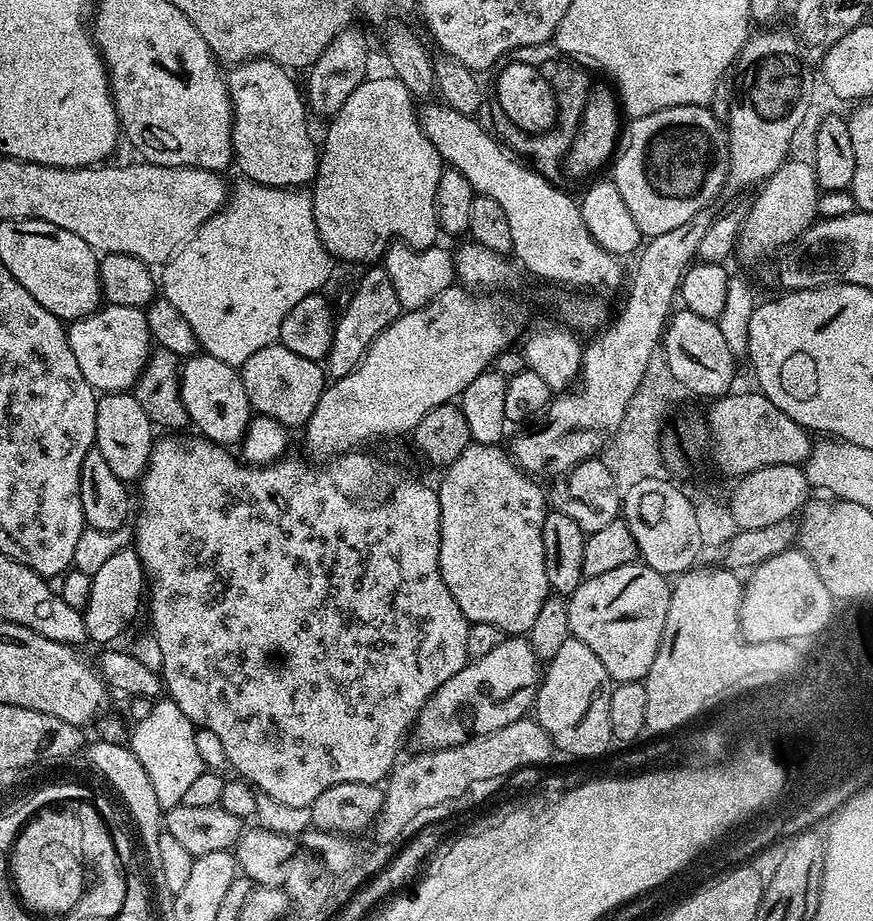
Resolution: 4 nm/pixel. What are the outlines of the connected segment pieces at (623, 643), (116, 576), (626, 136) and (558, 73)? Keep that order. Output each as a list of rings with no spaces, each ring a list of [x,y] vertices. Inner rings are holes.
[[[643,562],[589,576],[567,597],[572,636],[594,650],[616,684],[643,681],[654,663],[654,654],[658,654],[671,597],[669,577],[650,570]]]
[[[129,546],[111,555],[91,577],[90,602],[82,613],[89,641],[104,646],[112,638],[124,636],[132,619],[139,614],[140,599],[146,596],[146,573],[135,547]]]
[[[703,104],[663,108],[637,120],[629,119],[622,132],[622,147],[611,168],[610,180],[616,184],[626,202],[626,209],[630,210],[631,217],[645,237],[666,234],[666,230],[678,230],[678,226],[705,211],[709,207],[707,204],[720,191],[725,191],[728,183],[727,127],[712,113],[711,107]]]
[[[549,58],[547,62],[539,67],[542,78],[546,78],[546,82],[556,99],[556,123],[551,130],[546,132],[523,132],[518,126],[514,126],[514,122],[510,122],[510,118],[506,118],[506,114],[501,111],[497,111],[494,118],[494,129],[498,133],[499,139],[517,157],[523,158],[535,171],[545,178],[556,178],[560,168],[562,172],[562,169],[565,167],[572,139],[576,137],[576,128],[580,124],[584,107],[590,95],[588,76],[580,69],[583,67],[571,59],[559,59]]]

